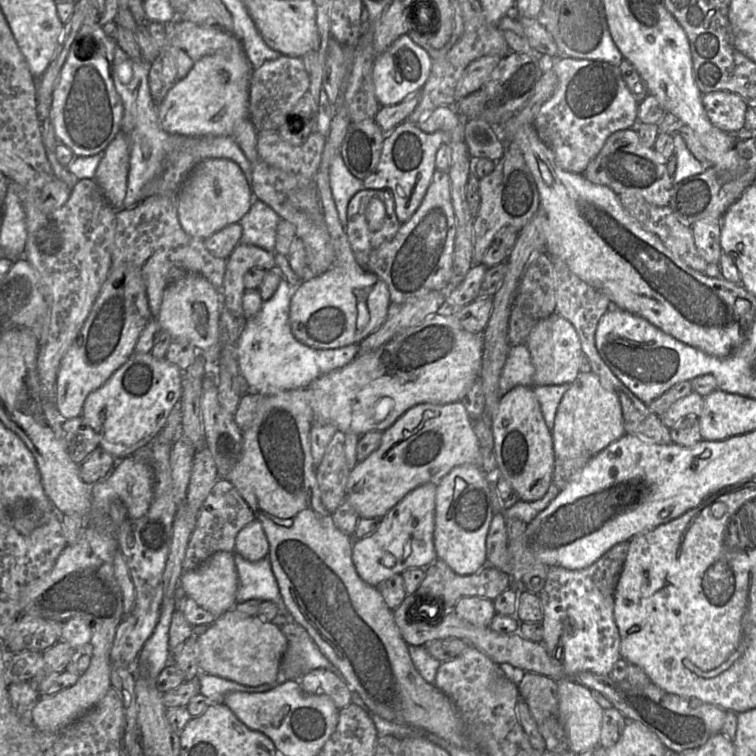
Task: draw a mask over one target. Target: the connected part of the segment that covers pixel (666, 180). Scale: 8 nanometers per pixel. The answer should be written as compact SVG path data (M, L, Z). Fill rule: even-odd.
M629 128L610 135L582 175L592 183L608 186L617 195L628 194L654 206L667 206L674 184L666 163L667 160L654 148L642 145L637 131Z

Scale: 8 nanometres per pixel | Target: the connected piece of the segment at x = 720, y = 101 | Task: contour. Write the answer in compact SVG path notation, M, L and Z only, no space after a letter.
M713 91L701 96L702 105L711 124L725 132L736 132L744 128L745 101L729 91Z

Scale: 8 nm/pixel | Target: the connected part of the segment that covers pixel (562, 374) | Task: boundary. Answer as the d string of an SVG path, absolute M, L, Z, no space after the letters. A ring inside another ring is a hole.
M553 313L537 322L525 344L535 368L535 386L571 384L580 374L583 355L580 339L573 325L559 314Z

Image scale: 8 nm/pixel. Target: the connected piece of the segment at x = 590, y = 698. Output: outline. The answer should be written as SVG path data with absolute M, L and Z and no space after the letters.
M570 678L556 682L558 685L558 716L568 739L569 750L578 755L601 746L601 723L604 709L597 703L592 691Z

